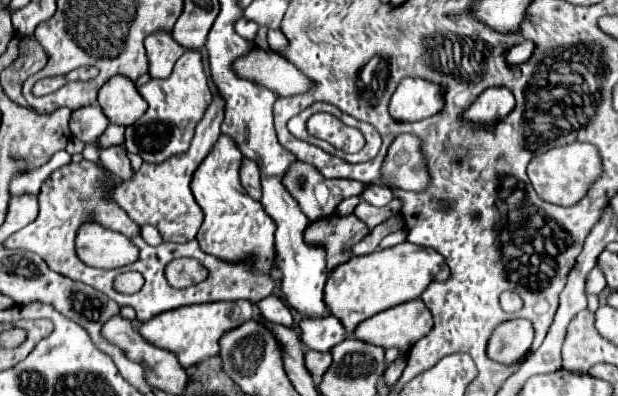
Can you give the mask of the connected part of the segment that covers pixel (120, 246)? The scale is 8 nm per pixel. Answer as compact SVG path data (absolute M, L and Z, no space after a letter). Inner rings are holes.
M89 222L79 230L77 254L85 264L109 270L133 264L139 250L123 234Z

